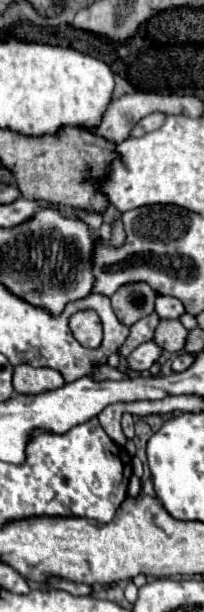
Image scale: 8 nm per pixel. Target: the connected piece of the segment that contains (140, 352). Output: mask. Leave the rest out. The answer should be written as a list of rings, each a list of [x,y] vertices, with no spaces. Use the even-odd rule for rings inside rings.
[[[147,341],[143,345],[139,345],[131,355],[129,355],[129,365],[135,371],[145,371],[149,369],[159,357],[161,357],[163,349],[155,343],[155,341]]]

